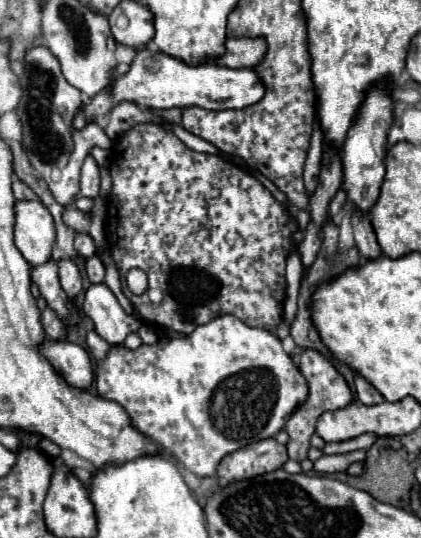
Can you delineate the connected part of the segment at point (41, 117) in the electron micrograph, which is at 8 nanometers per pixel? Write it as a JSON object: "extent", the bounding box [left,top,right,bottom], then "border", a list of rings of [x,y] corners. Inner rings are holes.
{"extent":[16,48,114,204],"border":[[[48,48],[28,50],[24,58],[24,66],[26,66],[26,74],[20,78],[22,98],[16,108],[22,122],[22,144],[26,148],[30,164],[46,180],[54,198],[60,204],[68,204],[80,190],[80,184],[78,184],[80,176],[76,178],[76,174],[80,174],[80,168],[86,156],[90,154],[90,150],[96,146],[100,146],[102,150],[110,150],[114,142],[106,136],[106,132],[95,121],[88,122],[82,130],[72,130],[72,120],[84,106],[84,98],[82,98],[82,92],[66,84],[60,72],[60,64],[58,60],[54,60]],[[62,174],[66,174],[70,180],[62,178]]]}

